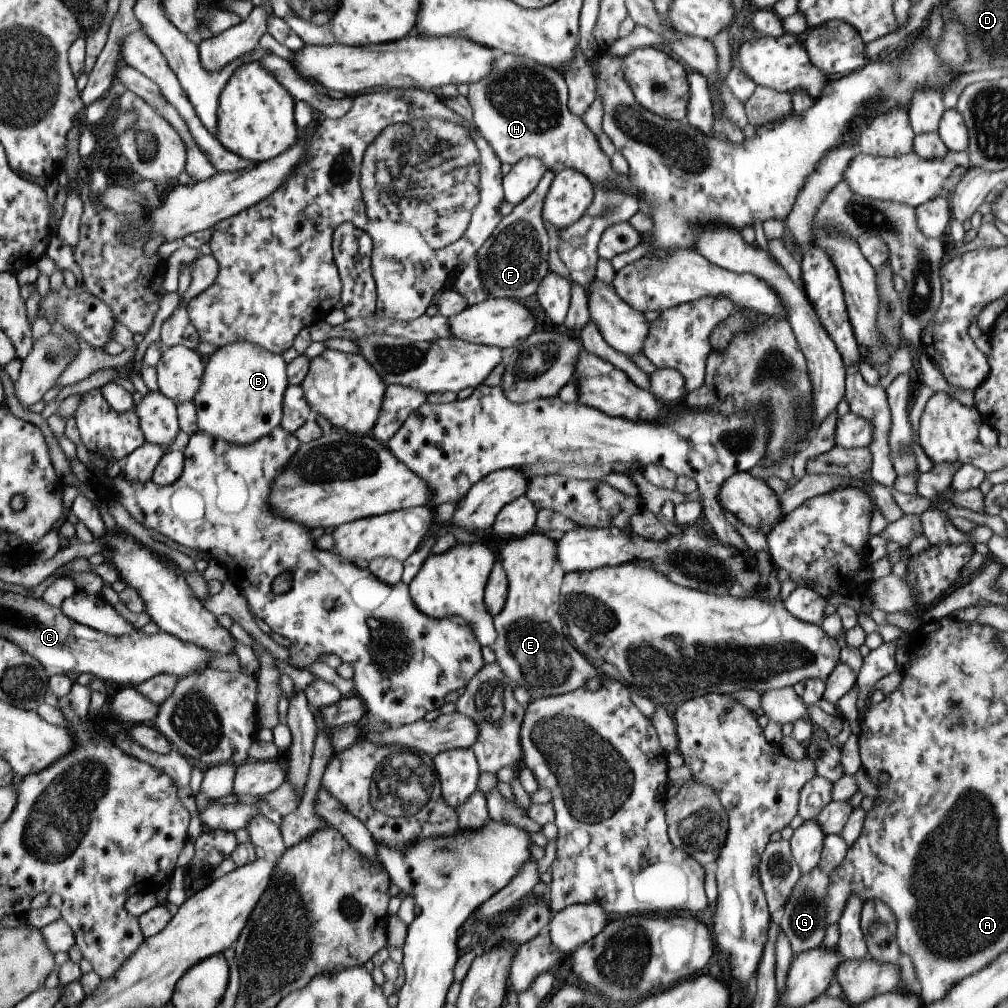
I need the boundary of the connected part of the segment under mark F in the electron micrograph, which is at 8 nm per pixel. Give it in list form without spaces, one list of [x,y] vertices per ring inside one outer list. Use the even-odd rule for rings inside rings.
[[[546,170],[536,189],[523,202],[516,205],[509,216],[502,218],[487,242],[478,250],[477,268],[480,272],[481,286],[489,297],[503,297],[520,302],[525,297],[535,294],[540,282],[551,272],[549,268],[549,236],[542,223],[542,206],[555,176],[554,172]]]

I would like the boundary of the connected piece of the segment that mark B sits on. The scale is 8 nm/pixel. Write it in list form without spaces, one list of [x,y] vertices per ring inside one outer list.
[[[245,341],[217,349],[205,357],[204,375],[191,401],[196,406],[197,432],[230,445],[247,446],[260,441],[281,426],[288,386],[287,364],[282,355]]]

